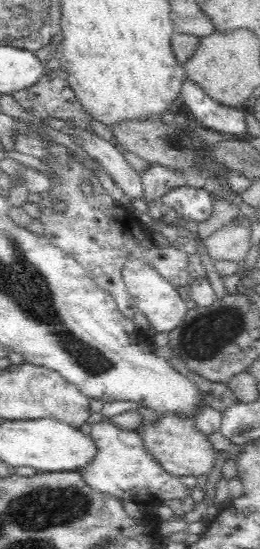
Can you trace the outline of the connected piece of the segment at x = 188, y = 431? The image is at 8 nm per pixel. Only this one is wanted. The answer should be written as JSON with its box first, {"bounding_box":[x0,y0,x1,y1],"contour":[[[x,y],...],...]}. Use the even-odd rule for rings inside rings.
{"bounding_box":[136,414,216,476],"contour":[[[164,414],[156,424],[140,425],[136,432],[144,440],[146,450],[154,454],[154,458],[162,464],[164,470],[171,475],[180,476],[208,476],[216,465],[216,448],[208,439],[208,435],[196,428],[192,416],[184,417],[184,414]]]}

